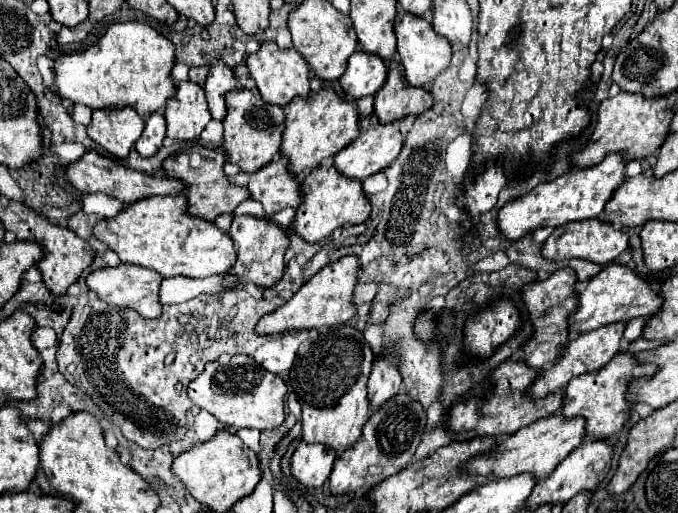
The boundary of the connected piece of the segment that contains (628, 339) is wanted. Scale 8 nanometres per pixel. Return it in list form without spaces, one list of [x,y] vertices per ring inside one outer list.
[[[644,316],[634,318],[626,324],[624,333],[623,333],[623,340],[625,343],[631,343],[638,339],[641,334],[643,327],[645,324],[650,320],[652,316]]]

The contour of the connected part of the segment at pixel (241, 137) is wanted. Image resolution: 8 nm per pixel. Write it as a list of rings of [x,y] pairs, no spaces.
[[[234,89],[226,93],[228,115],[224,123],[224,151],[230,163],[236,163],[242,171],[258,171],[268,165],[280,151],[280,141],[284,133],[284,111],[280,105],[270,105],[262,101],[258,89]]]

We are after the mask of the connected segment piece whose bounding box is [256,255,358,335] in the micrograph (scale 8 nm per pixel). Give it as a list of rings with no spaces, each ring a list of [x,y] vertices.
[[[346,255],[322,267],[310,281],[306,281],[300,287],[300,291],[290,301],[286,301],[276,311],[264,315],[256,325],[256,333],[274,335],[282,331],[304,331],[304,329],[318,329],[318,327],[332,327],[332,325],[346,323],[350,317],[356,315],[356,305],[352,303],[356,277],[358,277],[356,255]]]

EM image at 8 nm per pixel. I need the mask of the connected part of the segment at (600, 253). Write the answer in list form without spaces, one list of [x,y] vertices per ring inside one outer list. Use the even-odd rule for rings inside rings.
[[[588,219],[588,221],[576,221],[576,223],[556,227],[554,233],[546,239],[546,243],[542,247],[542,255],[546,259],[554,259],[554,261],[578,257],[578,259],[586,259],[586,261],[592,261],[598,265],[608,265],[608,263],[616,261],[616,257],[626,249],[628,249],[628,233],[626,231],[614,229],[612,223],[608,223],[608,221]]]

